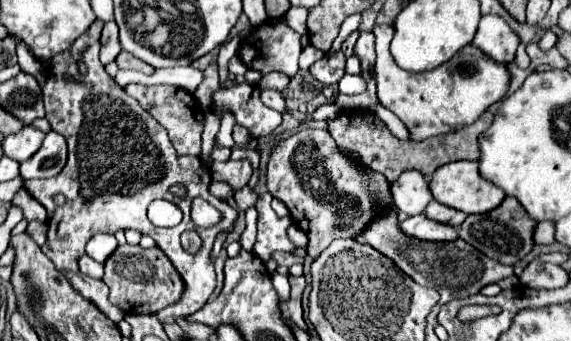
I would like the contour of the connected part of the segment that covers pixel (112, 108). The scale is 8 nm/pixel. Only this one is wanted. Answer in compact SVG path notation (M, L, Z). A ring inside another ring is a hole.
M96 20L80 38L76 38L76 42L68 50L52 58L52 66L48 68L48 80L42 88L44 106L52 130L62 134L68 142L68 162L58 176L48 180L26 180L24 188L34 200L38 200L48 210L48 232L42 252L54 262L54 266L60 272L70 274L72 286L76 286L76 290L84 294L84 298L96 302L96 306L116 324L124 318L124 312L110 304L108 286L102 280L84 276L78 268L78 260L80 256L84 256L84 246L94 234L100 232L116 234L118 230L138 230L140 234L148 234L150 238L154 238L158 248L172 260L174 268L178 270L184 282L184 292L180 300L168 308L162 308L160 314L156 312L156 318L162 324L170 324L178 316L194 314L208 302L216 286L210 250L220 232L234 230L238 222L238 212L226 200L220 200L208 192L208 166L198 156L178 156L166 130L134 98L130 98L114 82L114 78L106 74L104 66L98 60L102 26L104 24ZM82 48L88 50L80 56ZM80 58L86 66L86 74L80 72ZM64 74L72 74L78 82L88 82L90 86L70 86L64 82ZM174 184L182 184L186 188L184 198L170 194L170 186ZM58 192L66 196L64 206L56 206L52 202L52 196ZM194 196L208 200L224 214L224 220L216 226L216 230L198 228L190 220L190 200ZM156 198L176 202L184 212L184 220L174 228L154 228L154 224L146 216L146 210ZM184 230L196 230L202 238L202 248L196 254L190 254L182 248L180 234Z

